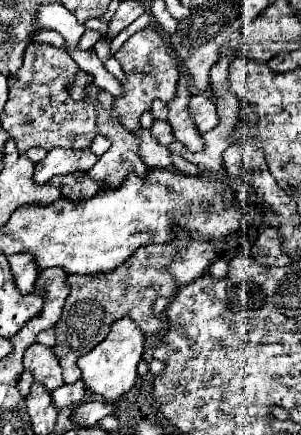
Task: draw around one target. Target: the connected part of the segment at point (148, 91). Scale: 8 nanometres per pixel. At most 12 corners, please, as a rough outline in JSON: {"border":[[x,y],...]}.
{"border":[[158,23],[118,49],[128,81],[116,99],[130,131],[154,99],[176,97],[176,61]]}

